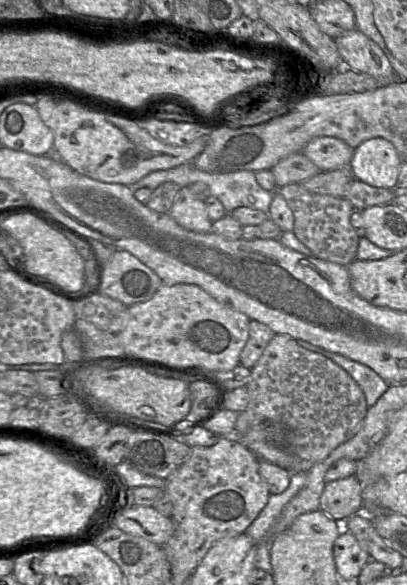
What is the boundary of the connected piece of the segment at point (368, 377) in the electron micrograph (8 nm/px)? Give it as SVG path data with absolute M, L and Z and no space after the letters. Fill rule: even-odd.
M296 340L299 345L303 345L324 357L332 360L338 366L343 368L360 386L363 388L363 393L369 400L369 407L373 406L378 399L389 388L389 383L382 379L375 371L368 366L348 359L337 353L329 352L321 347L302 340Z

